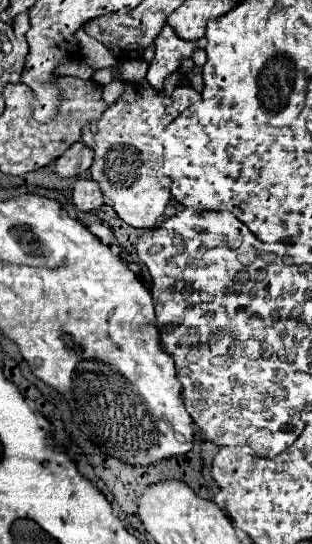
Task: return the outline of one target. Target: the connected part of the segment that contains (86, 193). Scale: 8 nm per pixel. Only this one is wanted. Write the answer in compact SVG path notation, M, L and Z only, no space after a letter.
M81 177L75 181L73 187L73 203L81 209L81 211L93 211L99 209L103 205L105 197L101 191L101 185L89 177Z

